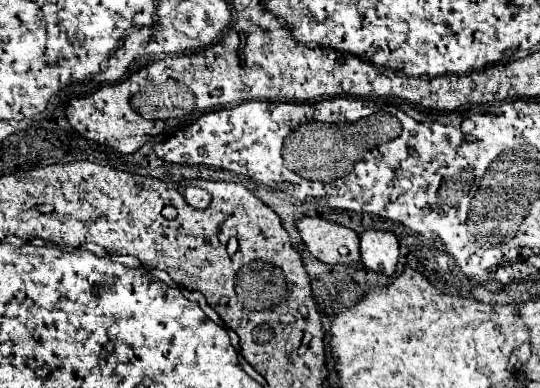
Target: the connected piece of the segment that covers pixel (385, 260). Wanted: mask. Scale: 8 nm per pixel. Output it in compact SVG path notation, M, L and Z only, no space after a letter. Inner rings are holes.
M364 231L360 235L360 253L362 263L372 273L382 273L392 277L396 273L396 265L400 259L398 239L392 233L384 231Z

